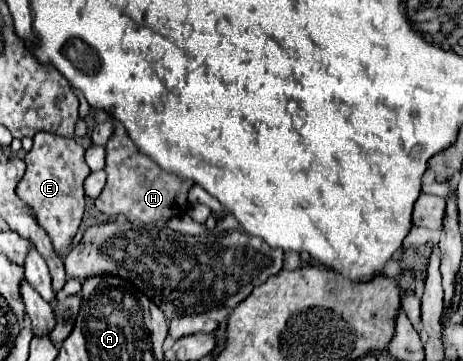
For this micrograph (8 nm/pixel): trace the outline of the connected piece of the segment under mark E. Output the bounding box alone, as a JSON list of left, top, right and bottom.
[17,133,91,255]

